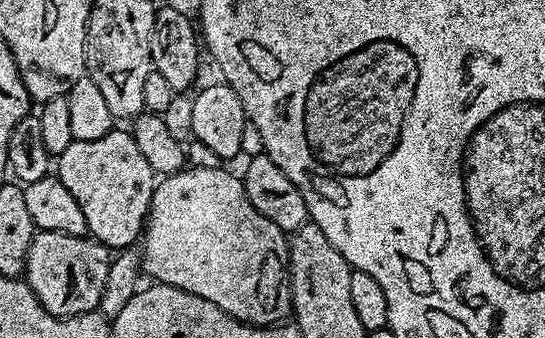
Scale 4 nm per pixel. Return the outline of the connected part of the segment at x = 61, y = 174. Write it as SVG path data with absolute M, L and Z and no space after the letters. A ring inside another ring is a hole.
M113 130L105 134L105 138L93 138L93 142L75 140L57 157L57 175L59 180L77 198L77 206L81 206L81 214L85 214L87 231L94 239L112 250L132 247L140 237L147 219L147 211L151 205L151 195L155 193L157 174L145 162L141 150L137 150L137 142L133 142L130 131Z

